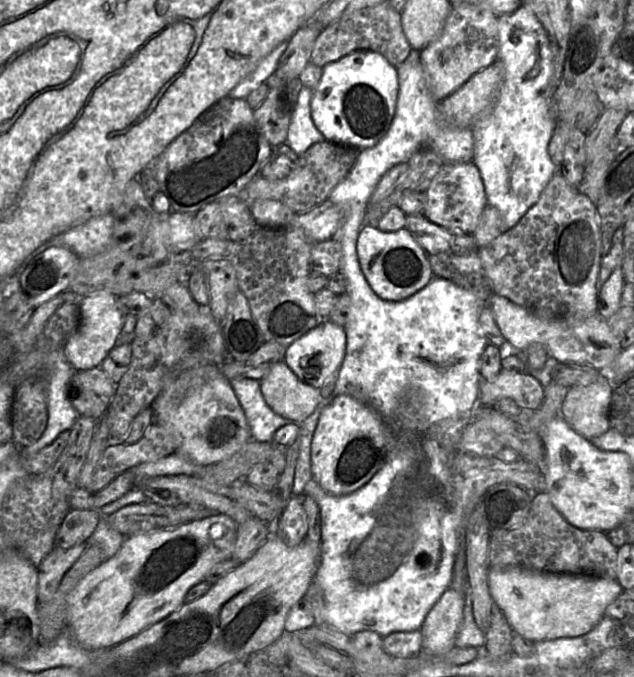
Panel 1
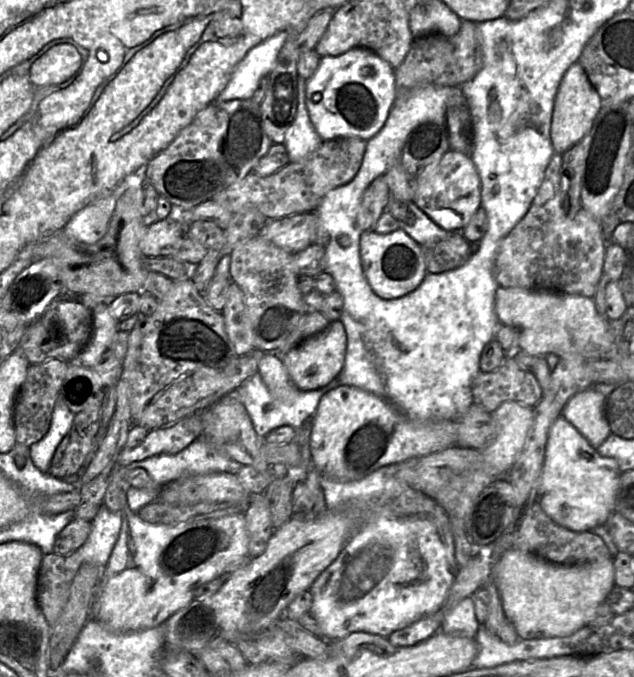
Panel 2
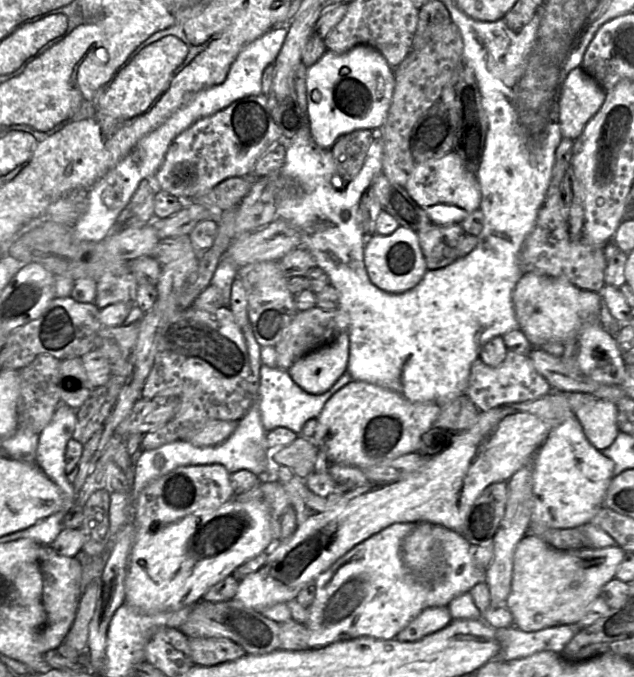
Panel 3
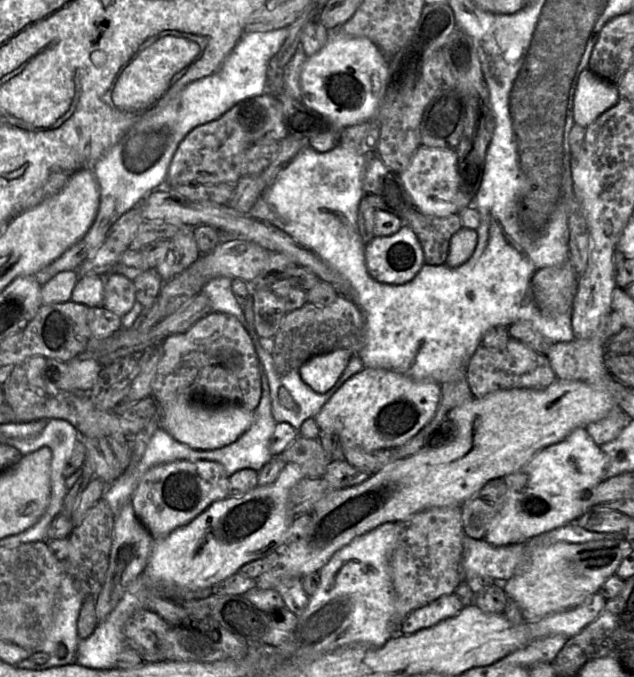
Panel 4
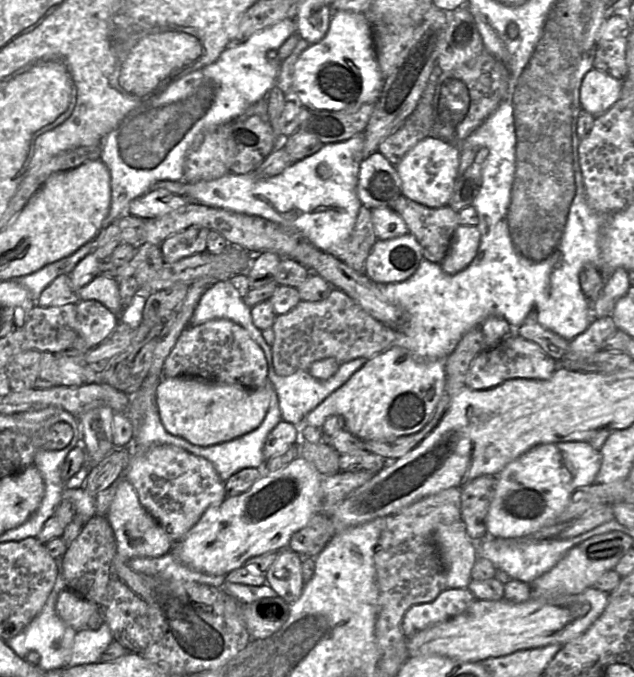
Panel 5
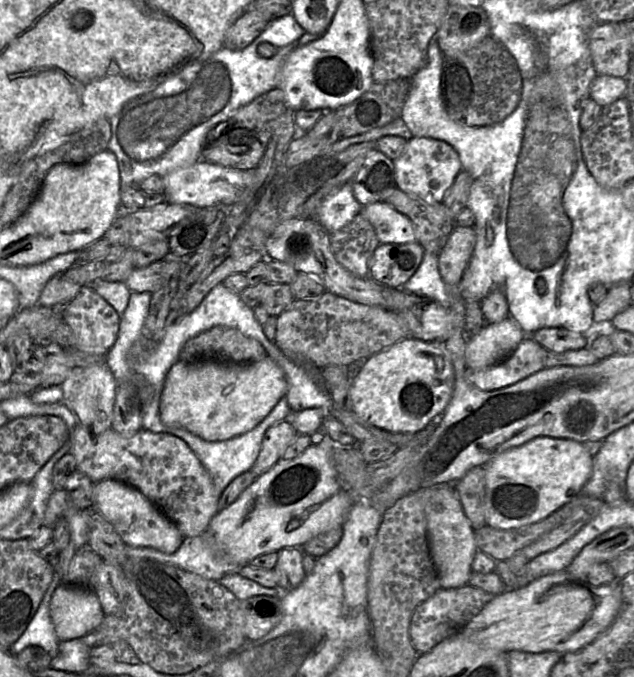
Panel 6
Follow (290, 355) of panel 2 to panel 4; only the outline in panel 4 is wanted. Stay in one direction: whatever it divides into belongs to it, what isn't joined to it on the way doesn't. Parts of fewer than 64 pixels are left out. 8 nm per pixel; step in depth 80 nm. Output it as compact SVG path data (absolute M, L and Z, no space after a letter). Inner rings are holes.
M337 349L313 356L298 369L298 373L313 391L325 393L337 382L352 355L347 349Z

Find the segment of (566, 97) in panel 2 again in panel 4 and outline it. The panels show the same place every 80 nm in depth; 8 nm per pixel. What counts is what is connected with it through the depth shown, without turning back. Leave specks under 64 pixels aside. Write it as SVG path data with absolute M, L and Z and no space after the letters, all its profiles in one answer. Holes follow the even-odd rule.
M589 69L583 70L578 78L574 99L574 123L589 126L598 116L611 108L618 101L616 83L595 74Z

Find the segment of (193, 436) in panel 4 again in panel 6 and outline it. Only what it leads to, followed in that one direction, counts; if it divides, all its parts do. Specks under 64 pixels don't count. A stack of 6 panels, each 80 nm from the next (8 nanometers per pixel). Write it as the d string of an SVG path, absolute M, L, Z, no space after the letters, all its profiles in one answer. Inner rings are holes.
M268 356L258 362L249 364L225 363L217 360L200 360L192 363L178 361L170 368L165 378L160 397L160 418L165 425L184 428L206 441L228 440L256 427L270 413L277 402L285 397L287 389L288 384L283 369Z

